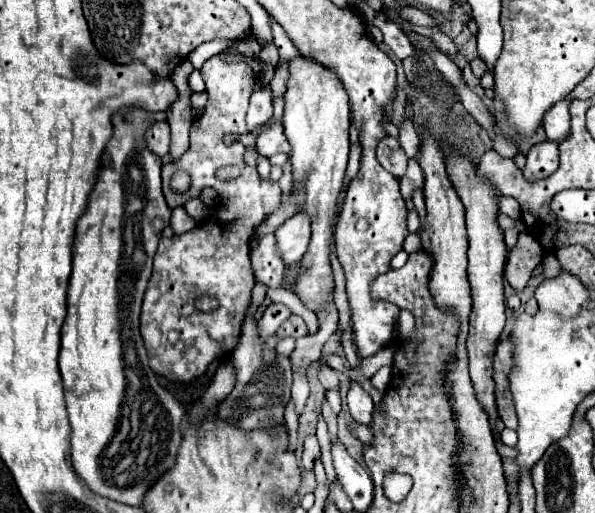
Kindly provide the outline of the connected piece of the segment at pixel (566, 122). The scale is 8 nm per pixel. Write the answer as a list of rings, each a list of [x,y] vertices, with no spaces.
[[[562,99],[558,101],[546,115],[544,115],[544,131],[550,141],[560,141],[570,133],[570,101],[572,99]]]

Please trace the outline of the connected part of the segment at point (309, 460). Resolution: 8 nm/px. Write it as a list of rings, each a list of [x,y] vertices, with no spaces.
[[[310,435],[310,437],[306,437],[306,441],[304,441],[302,469],[306,469],[306,471],[312,471],[316,457],[320,457],[320,445],[318,445],[318,439],[316,439],[316,435]]]

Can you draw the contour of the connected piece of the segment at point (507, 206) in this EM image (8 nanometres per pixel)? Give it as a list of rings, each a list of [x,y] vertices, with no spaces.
[[[498,195],[498,197],[496,197],[496,201],[498,201],[498,209],[500,209],[500,211],[505,215],[508,215],[512,219],[516,219],[521,216],[520,204],[513,197]]]

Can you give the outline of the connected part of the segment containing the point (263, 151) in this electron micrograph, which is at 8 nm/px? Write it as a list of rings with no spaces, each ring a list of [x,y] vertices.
[[[284,97],[273,100],[273,119],[266,131],[262,131],[256,139],[256,151],[264,157],[272,157],[276,153],[290,153],[290,145],[284,137],[282,117],[284,112]]]

